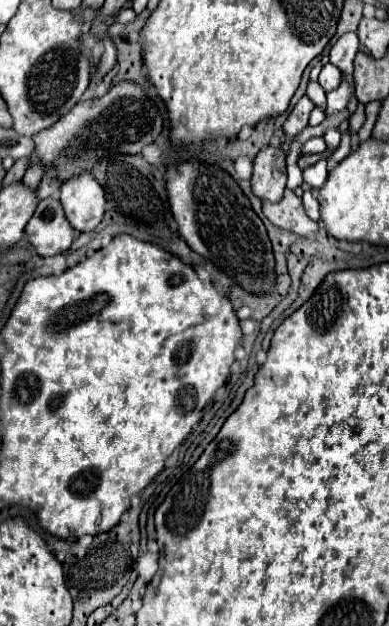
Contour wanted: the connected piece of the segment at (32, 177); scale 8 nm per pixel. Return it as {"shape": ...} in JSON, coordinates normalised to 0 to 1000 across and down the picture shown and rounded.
{"shape":[[[69,270],[64,283],[54,286],[54,292],[59,292],[64,299],[75,299],[80,305],[90,305],[90,302],[95,302],[100,289],[105,289],[105,276],[100,276],[100,270]]]}

